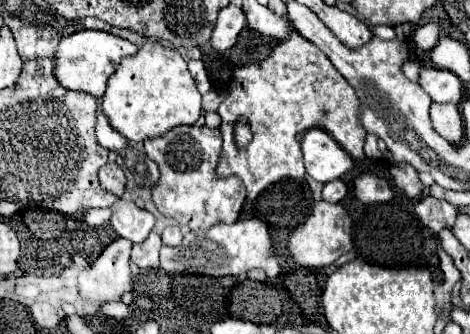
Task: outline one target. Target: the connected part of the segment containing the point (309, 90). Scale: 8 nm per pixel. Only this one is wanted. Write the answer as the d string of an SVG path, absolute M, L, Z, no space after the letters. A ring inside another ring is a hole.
M290 29L288 37L278 39L270 55L260 63L248 63L236 67L228 87L228 97L218 107L222 117L222 137L224 147L216 165L216 175L226 179L238 175L246 183L248 197L258 197L268 187L292 179L302 181L306 170L303 161L300 141L302 135L312 127L322 127L334 135L336 143L356 161L362 161L366 129L360 123L360 99L352 85L340 77L338 69L330 59L306 37ZM236 117L248 117L252 125L254 139L244 149L244 155L236 153L232 127Z

